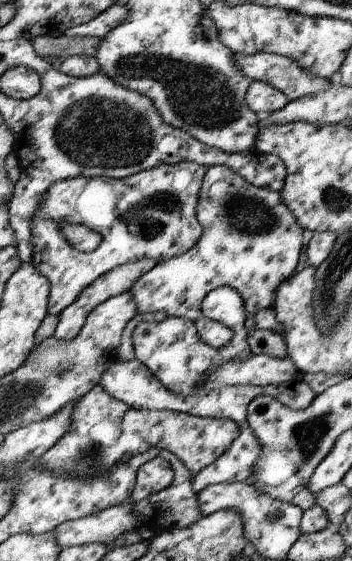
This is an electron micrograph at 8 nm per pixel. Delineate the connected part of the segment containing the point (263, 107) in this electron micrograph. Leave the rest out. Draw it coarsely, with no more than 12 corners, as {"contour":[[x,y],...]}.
{"contour":[[252,81],[246,105],[266,116],[282,110],[289,101],[270,84]]}

